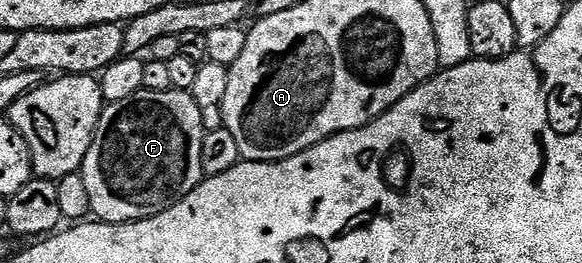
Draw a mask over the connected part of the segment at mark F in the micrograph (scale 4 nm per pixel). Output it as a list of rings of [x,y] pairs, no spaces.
[[[144,89],[132,99],[107,103],[95,140],[81,168],[85,189],[89,193],[91,215],[104,223],[135,223],[139,219],[160,215],[181,202],[205,178],[201,165],[204,134],[201,109],[197,109],[197,101],[189,91]]]

